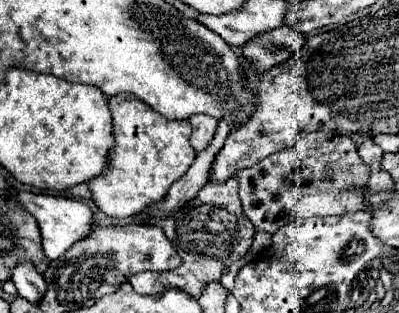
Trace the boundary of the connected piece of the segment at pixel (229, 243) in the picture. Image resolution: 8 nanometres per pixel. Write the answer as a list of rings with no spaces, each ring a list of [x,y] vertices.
[[[238,177],[224,183],[208,183],[200,193],[184,205],[184,209],[178,209],[176,213],[164,217],[164,219],[150,219],[152,225],[160,227],[164,235],[170,239],[174,247],[178,247],[178,255],[182,259],[178,269],[172,271],[142,271],[130,277],[132,287],[140,295],[154,295],[162,293],[170,287],[180,287],[188,291],[194,297],[200,297],[202,287],[208,281],[220,281],[222,267],[238,261],[246,255],[254,241],[254,225],[244,217],[240,197],[238,197]]]

